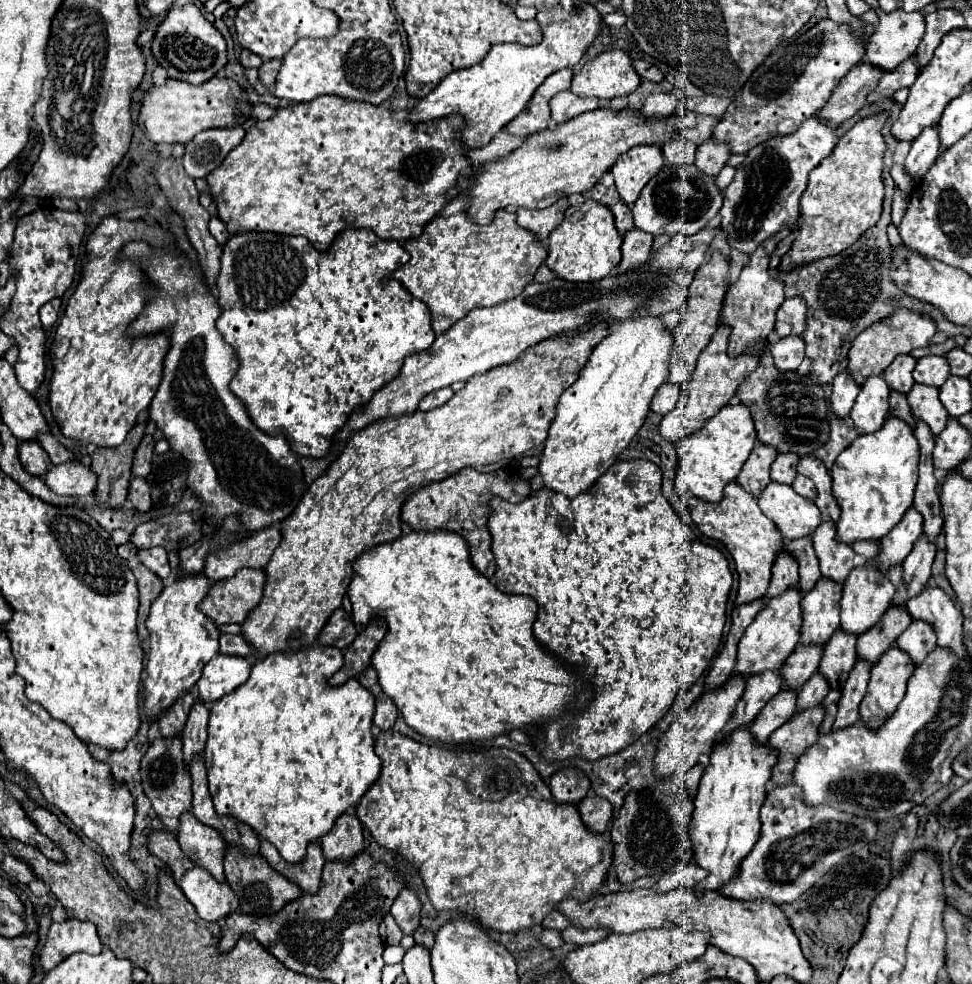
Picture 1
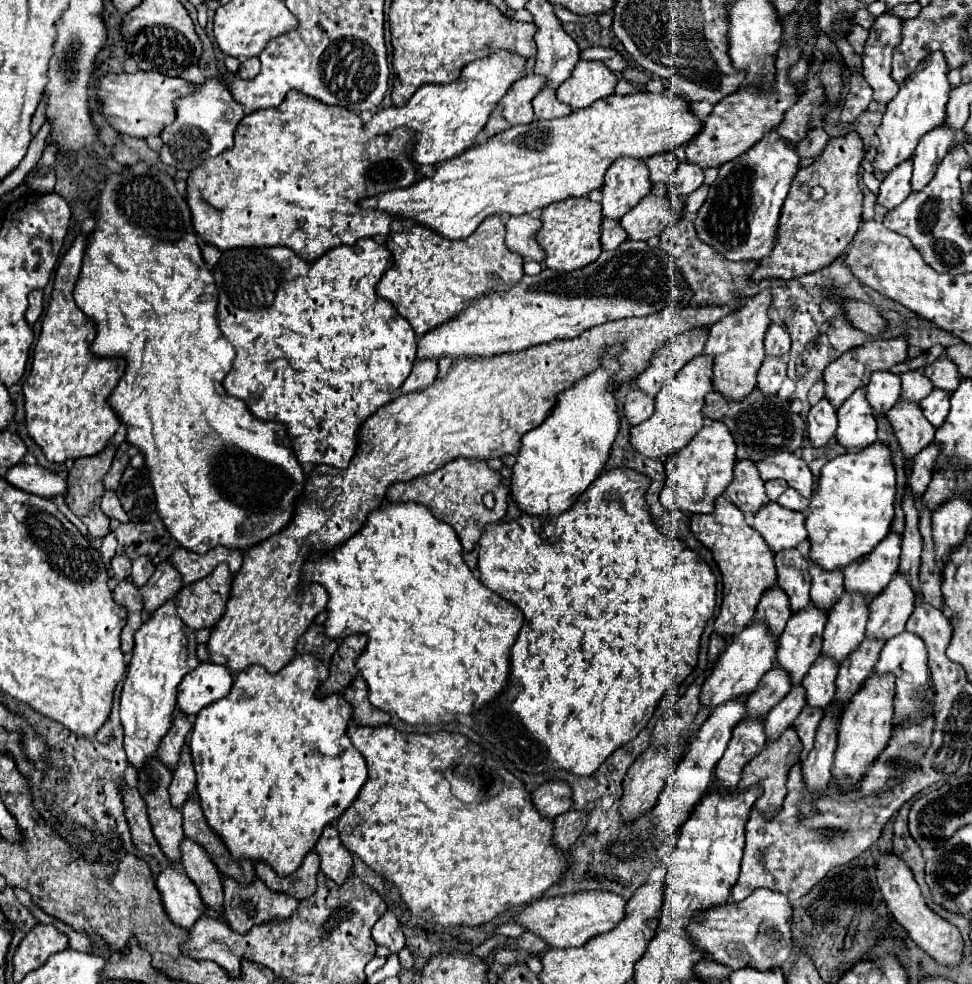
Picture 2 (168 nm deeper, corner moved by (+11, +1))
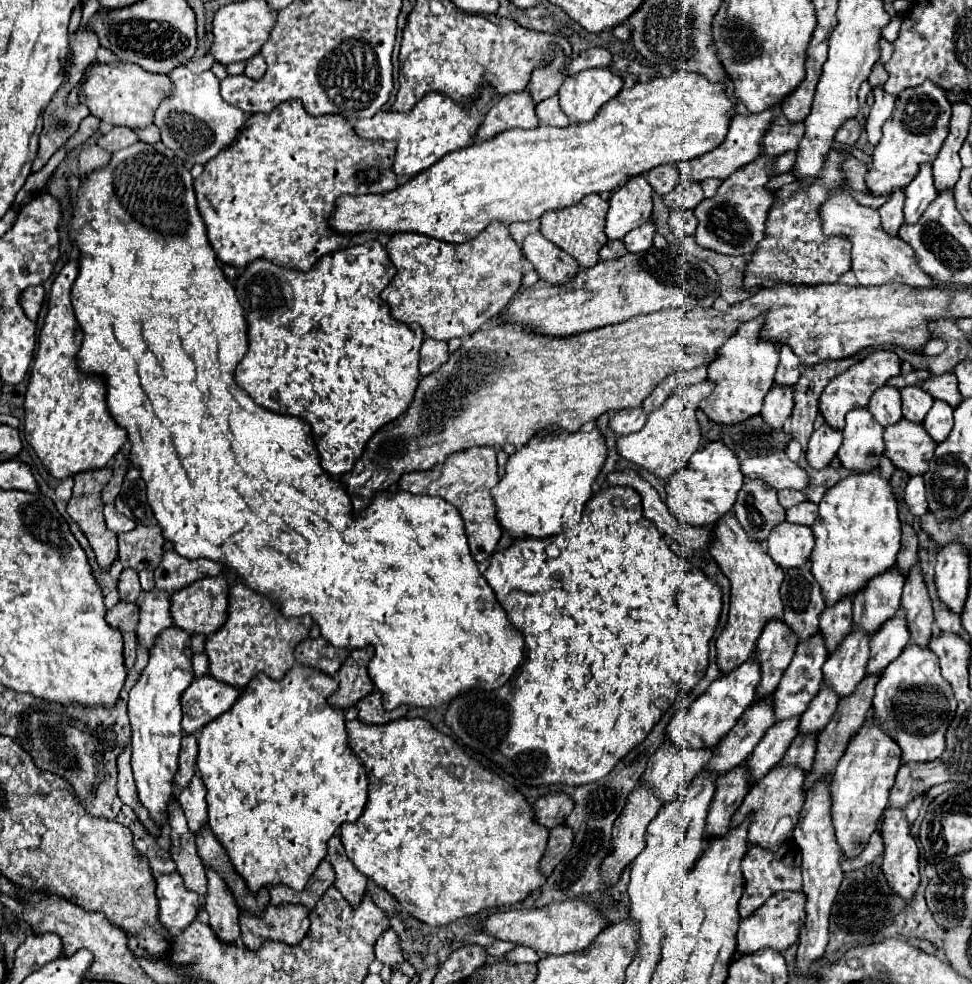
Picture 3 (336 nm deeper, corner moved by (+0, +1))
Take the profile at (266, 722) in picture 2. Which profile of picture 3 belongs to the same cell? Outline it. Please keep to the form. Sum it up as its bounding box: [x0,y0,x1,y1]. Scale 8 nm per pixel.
[181,664,367,892]

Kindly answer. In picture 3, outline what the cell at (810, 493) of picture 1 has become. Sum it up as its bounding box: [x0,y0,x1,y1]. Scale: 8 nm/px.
[787,500,819,526]

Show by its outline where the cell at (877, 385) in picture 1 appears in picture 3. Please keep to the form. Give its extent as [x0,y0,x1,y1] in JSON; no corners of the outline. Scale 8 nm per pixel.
[837,408,883,472]

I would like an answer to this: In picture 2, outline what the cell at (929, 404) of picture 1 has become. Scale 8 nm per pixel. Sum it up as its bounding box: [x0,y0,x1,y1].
[886,400,934,462]

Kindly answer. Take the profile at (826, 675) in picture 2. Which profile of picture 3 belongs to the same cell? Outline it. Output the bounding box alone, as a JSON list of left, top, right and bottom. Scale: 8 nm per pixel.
[799,684,839,732]

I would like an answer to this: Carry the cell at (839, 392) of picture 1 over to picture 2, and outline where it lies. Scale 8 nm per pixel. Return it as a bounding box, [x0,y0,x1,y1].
[808,400,836,448]

